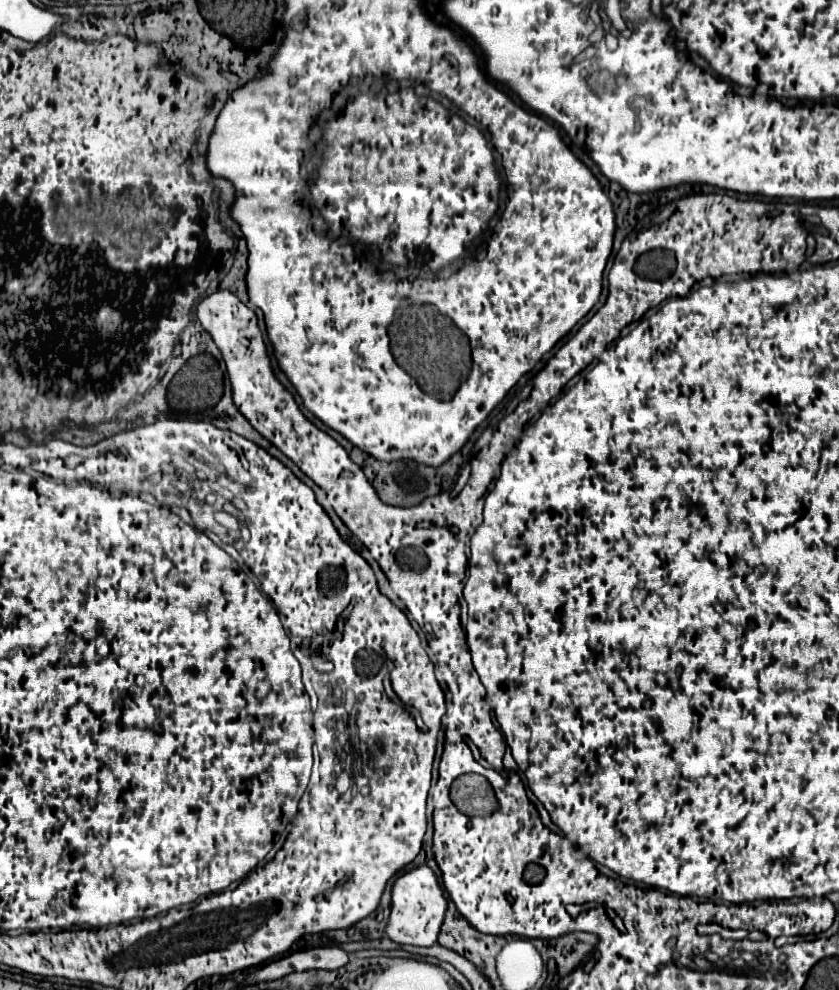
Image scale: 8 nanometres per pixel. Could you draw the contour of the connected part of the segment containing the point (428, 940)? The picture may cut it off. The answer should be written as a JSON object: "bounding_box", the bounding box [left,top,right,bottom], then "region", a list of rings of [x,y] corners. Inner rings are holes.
{"bounding_box":[387,864,447,946],"region":[[[421,864],[399,876],[391,888],[391,916],[387,922],[387,936],[397,944],[433,946],[447,912],[445,894],[427,864]]]}

